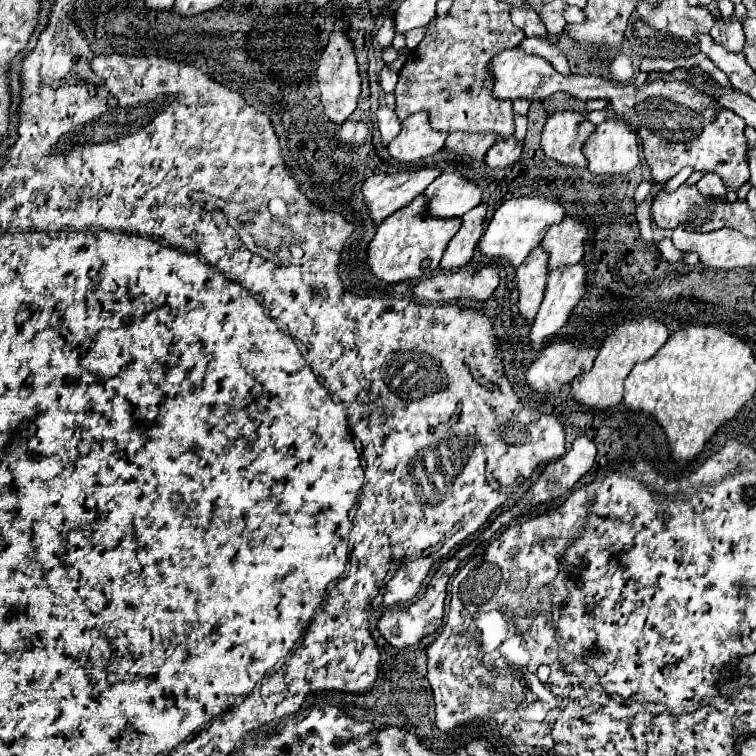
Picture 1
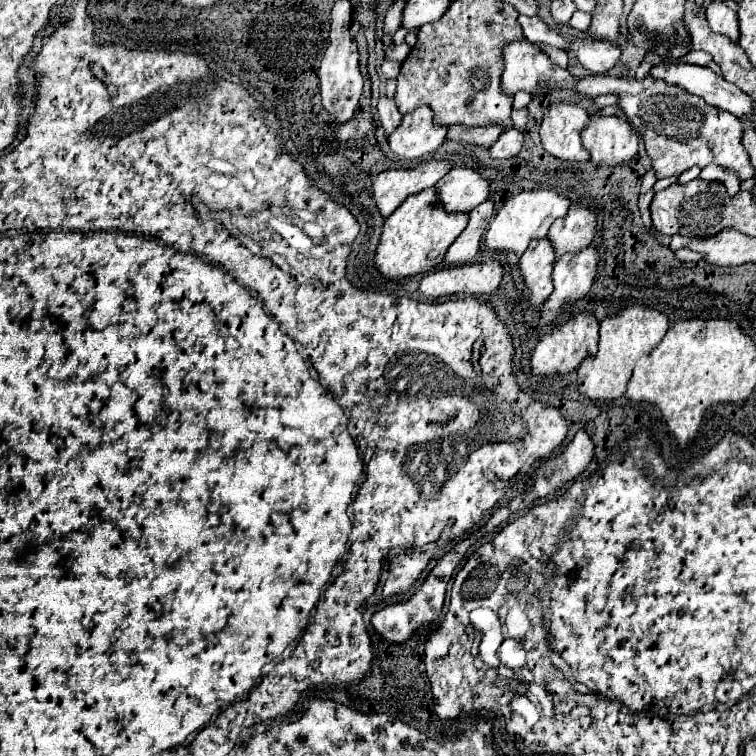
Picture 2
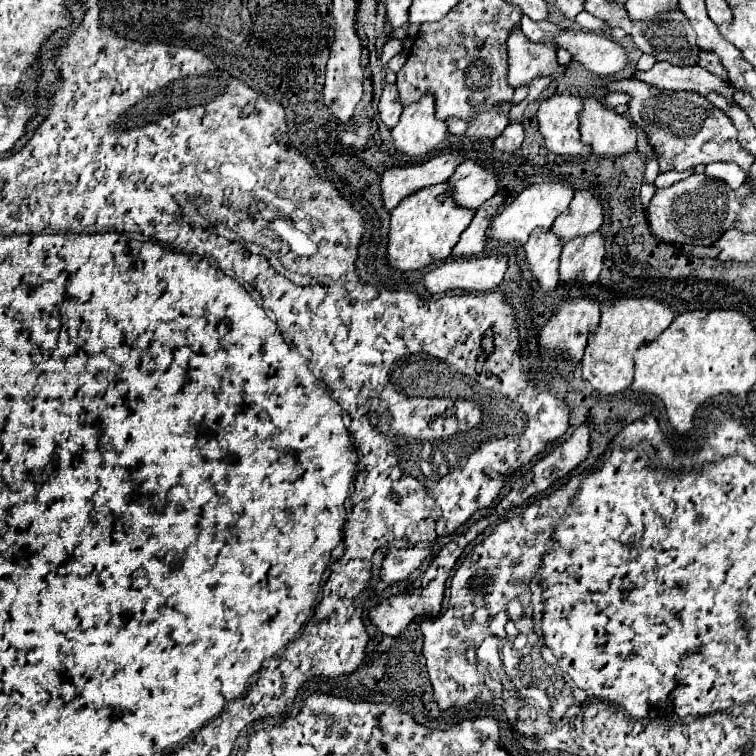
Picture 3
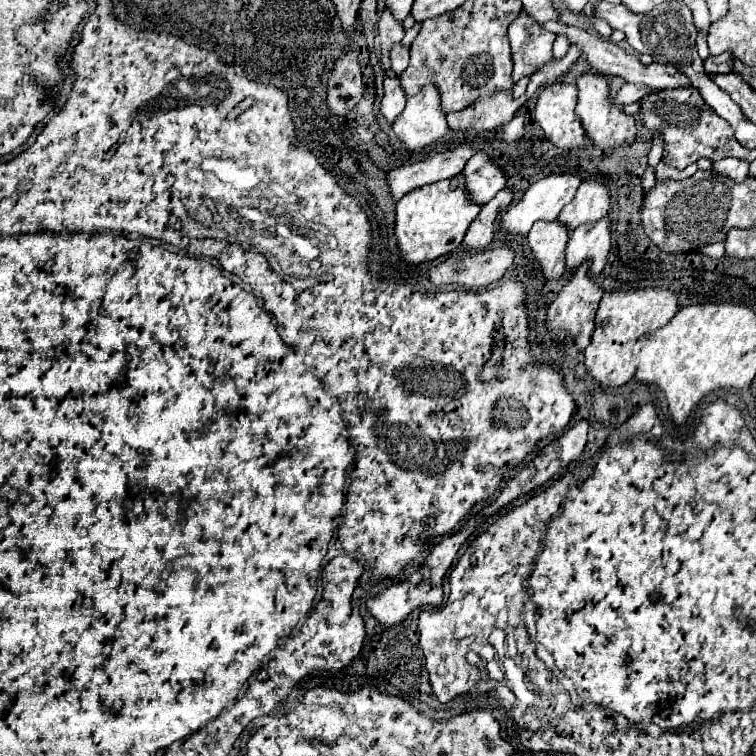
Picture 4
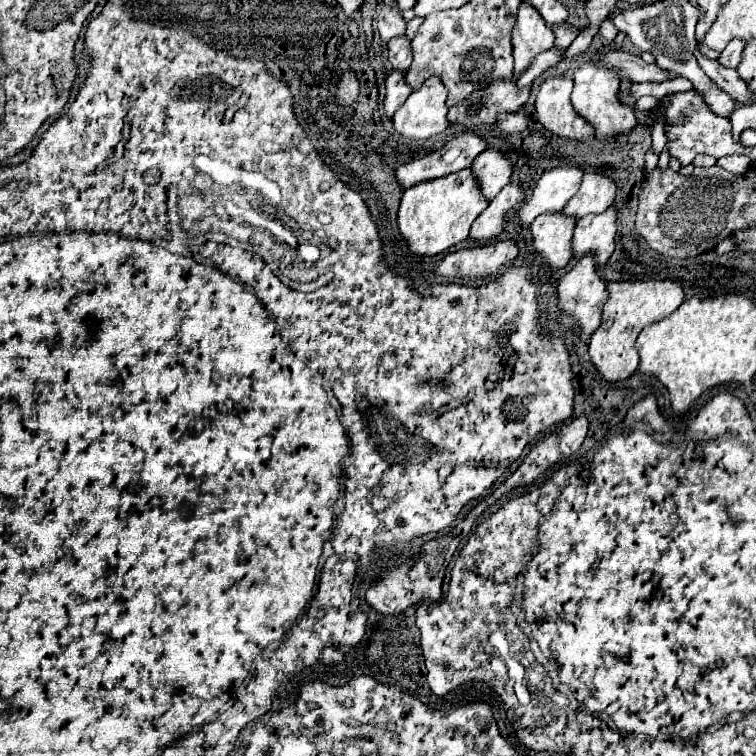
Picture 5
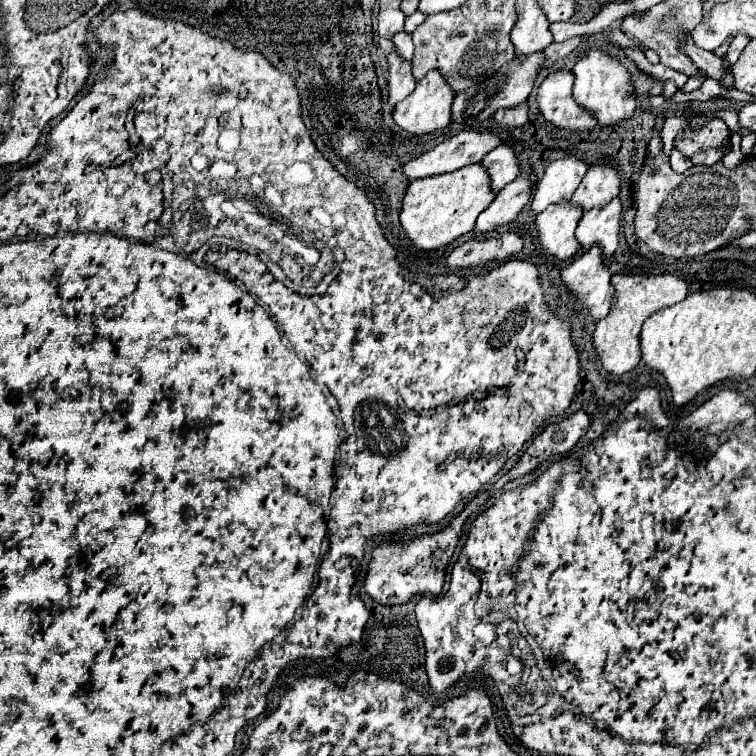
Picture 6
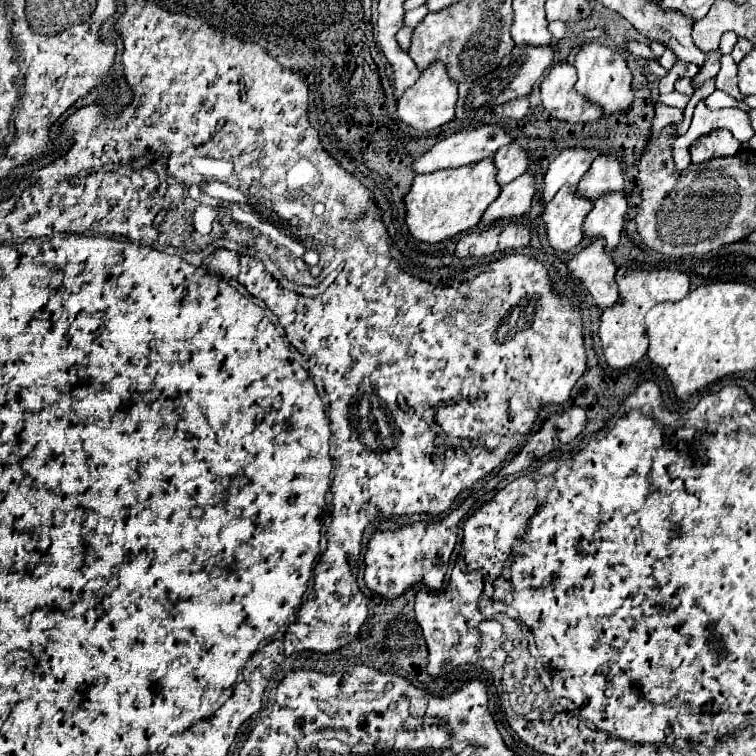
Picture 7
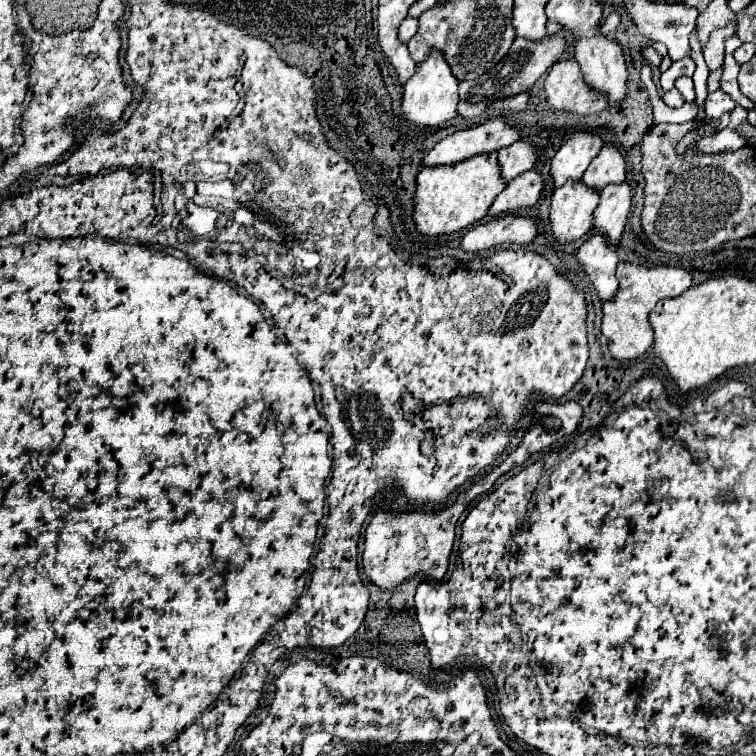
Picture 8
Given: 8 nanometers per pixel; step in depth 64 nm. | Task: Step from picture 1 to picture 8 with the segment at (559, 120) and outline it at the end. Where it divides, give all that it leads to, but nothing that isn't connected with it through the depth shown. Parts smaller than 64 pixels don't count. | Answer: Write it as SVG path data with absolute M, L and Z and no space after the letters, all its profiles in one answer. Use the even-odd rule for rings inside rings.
M574 60L556 62L544 80L544 90L548 106L556 112L590 116L600 114L608 106L604 94L592 92L584 84L580 66Z

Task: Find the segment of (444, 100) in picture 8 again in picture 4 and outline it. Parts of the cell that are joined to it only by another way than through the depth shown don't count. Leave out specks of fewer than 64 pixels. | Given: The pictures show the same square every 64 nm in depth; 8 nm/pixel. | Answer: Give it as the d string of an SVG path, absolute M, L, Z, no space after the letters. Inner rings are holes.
M428 84L416 96L408 98L392 130L410 152L422 152L422 148L440 140L448 132L448 126L446 114L440 110L438 90Z

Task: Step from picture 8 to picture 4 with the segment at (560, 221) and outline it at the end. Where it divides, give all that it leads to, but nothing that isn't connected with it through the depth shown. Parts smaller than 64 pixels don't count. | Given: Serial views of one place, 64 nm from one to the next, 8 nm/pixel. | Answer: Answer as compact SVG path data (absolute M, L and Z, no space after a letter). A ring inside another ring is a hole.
M536 222L528 232L528 246L546 280L558 280L564 274L564 248L568 230L558 222Z

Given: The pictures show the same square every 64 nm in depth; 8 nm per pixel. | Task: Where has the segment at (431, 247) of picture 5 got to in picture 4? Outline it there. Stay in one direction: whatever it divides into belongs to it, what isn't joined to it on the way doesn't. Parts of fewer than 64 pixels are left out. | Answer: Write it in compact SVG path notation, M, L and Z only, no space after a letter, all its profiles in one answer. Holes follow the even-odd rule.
M460 174L450 180L440 180L436 184L428 184L408 192L396 204L394 234L398 240L400 260L408 264L422 264L452 254L460 246L470 222L478 216L480 208L482 206L468 200Z

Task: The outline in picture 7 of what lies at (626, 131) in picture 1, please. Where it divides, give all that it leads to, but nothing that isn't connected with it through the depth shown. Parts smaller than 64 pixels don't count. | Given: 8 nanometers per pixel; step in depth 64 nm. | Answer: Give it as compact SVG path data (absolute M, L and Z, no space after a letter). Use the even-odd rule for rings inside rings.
M588 42L582 46L582 50L576 56L576 92L584 96L590 104L596 104L602 108L602 116L612 116L616 112L628 112L634 102L634 90L632 90L632 74L624 62L624 58L598 42Z

